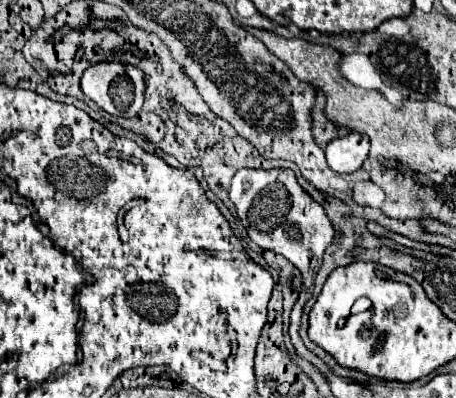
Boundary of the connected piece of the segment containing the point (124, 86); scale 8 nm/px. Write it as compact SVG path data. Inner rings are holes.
M97 62L89 66L83 76L81 76L81 90L105 112L113 116L125 116L131 118L135 116L143 102L145 102L145 74L133 66L133 64L123 64L123 62Z

